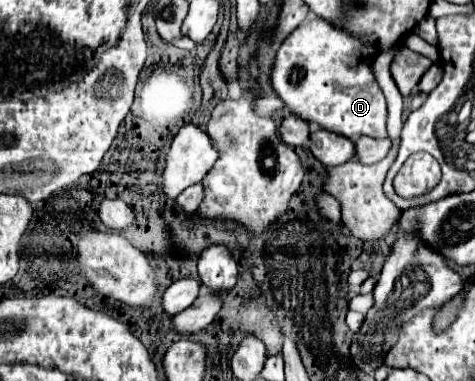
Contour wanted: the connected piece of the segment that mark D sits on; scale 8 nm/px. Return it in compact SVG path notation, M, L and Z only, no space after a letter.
M308 17L280 45L270 83L290 115L344 137L388 137L386 101L370 75L376 47L366 47L358 37L342 33L322 17Z

